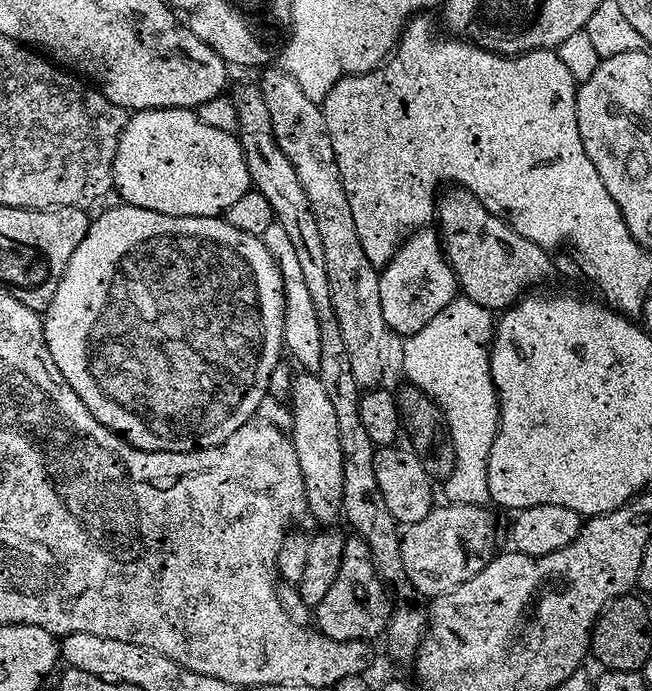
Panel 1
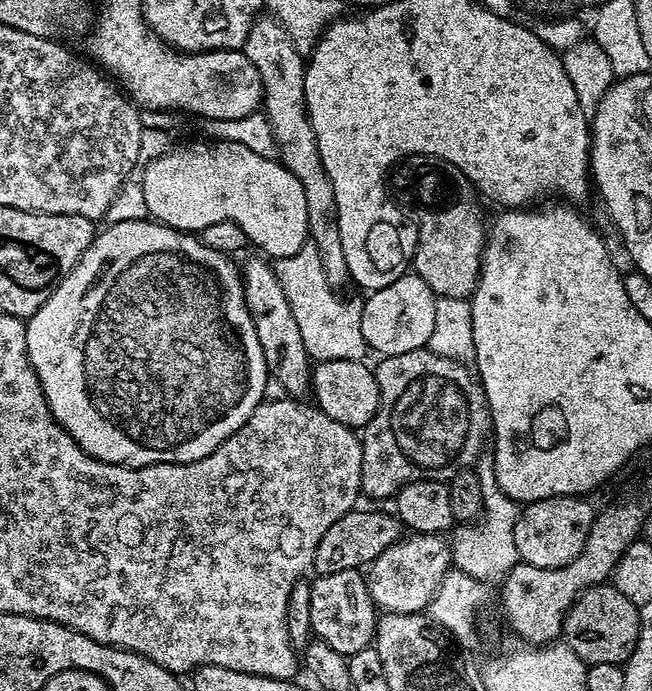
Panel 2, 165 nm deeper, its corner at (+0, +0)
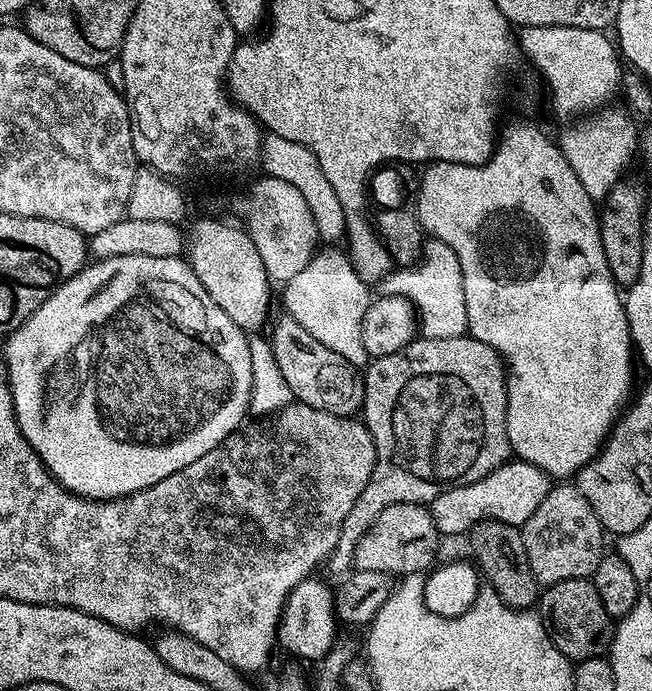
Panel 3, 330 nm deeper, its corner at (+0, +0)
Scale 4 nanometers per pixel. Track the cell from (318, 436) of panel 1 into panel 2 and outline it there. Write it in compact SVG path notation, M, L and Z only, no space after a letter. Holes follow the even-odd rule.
M259 259L242 264L242 279L248 313L254 322L254 330L258 330L262 358L266 358L269 377L282 382L289 397L307 397L312 390L313 361L306 350L306 342L302 342L302 333L298 331L294 310L290 310L290 302L278 282L275 267L267 259Z

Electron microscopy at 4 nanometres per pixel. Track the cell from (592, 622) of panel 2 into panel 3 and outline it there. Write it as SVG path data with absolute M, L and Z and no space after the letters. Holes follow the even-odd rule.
M587 577L547 585L538 600L538 615L555 648L570 662L597 656L611 643L612 618L606 614L597 590Z

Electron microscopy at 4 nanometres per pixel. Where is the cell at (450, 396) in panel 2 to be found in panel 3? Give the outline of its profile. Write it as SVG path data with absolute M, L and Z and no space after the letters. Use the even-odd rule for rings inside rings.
M465 334L463 336L455 336L454 338L430 338L429 336L423 338L414 338L406 346L402 346L402 350L398 350L394 354L386 354L385 356L375 357L363 369L362 372L362 392L376 392L376 378L380 378L380 372L390 370L390 380L400 378L400 372L406 372L406 382L402 386L402 390L398 392L392 408L390 408L390 430L392 430L392 450L388 454L390 464L394 470L398 470L398 474L373 474L378 472L378 465L374 466L374 470L370 474L370 478L366 482L366 486L362 490L362 494L358 494L356 499L359 510L353 510L350 514L346 514L346 522L340 531L338 542L334 546L330 555L330 563L336 572L347 573L353 567L353 556L355 548L358 546L359 540L366 534L369 526L375 522L378 512L385 510L388 506L394 506L395 503L414 503L427 505L444 491L450 490L453 486L462 487L468 483L478 482L483 476L490 474L494 469L502 467L502 465L509 459L510 449L508 447L508 435L506 434L506 418L508 416L508 385L506 383L506 364L502 359L500 353L495 352L490 346L486 346L486 342L478 342L472 335Z

